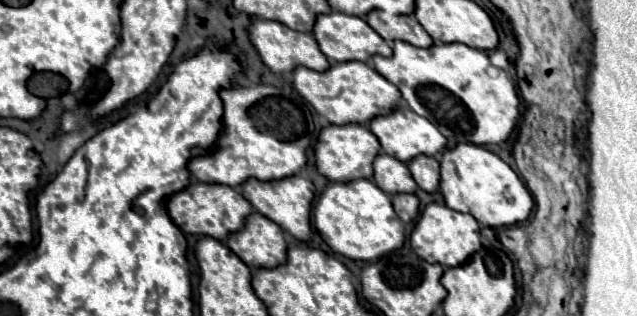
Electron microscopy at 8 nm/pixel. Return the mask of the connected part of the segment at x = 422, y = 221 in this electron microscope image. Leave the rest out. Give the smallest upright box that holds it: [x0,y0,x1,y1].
[411,203,481,267]

